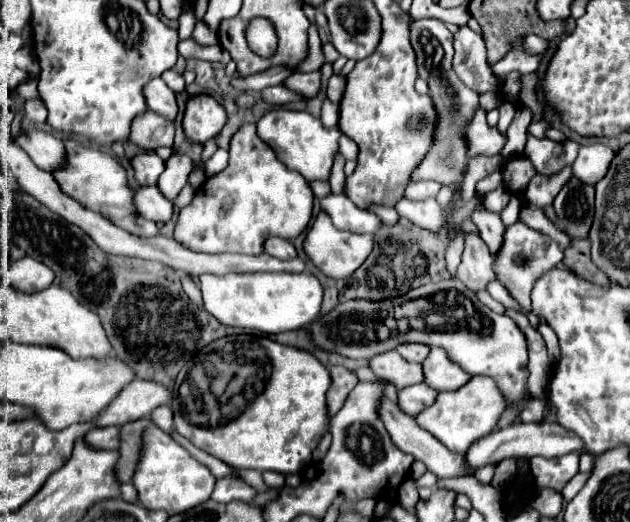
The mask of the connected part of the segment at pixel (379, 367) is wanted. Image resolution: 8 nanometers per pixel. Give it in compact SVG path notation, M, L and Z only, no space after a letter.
M389 350L371 358L371 370L377 378L395 384L397 390L423 382L423 366L403 360L397 350Z

